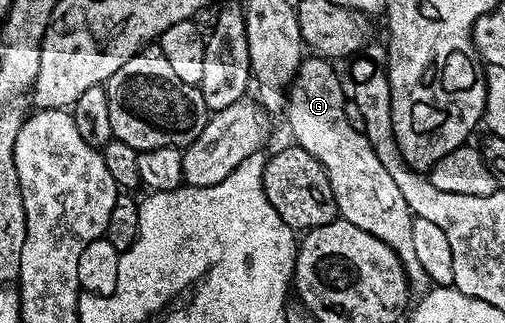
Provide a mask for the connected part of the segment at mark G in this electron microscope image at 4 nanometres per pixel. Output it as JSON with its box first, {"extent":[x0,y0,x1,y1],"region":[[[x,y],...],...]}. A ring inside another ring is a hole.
{"extent":[285,54,431,294],"region":[[[314,54],[308,55],[300,64],[299,69],[295,71],[295,79],[291,81],[291,87],[288,88],[285,97],[285,112],[287,108],[287,124],[291,127],[291,136],[296,145],[305,150],[309,150],[309,154],[313,154],[313,158],[317,158],[317,162],[321,162],[321,166],[326,170],[329,178],[329,186],[333,190],[333,198],[335,199],[335,206],[338,215],[342,219],[353,222],[353,226],[361,226],[361,230],[365,230],[369,234],[373,234],[373,238],[381,238],[381,242],[385,242],[385,246],[389,246],[396,254],[400,262],[403,263],[403,269],[407,275],[407,283],[410,285],[412,291],[417,294],[422,294],[430,289],[431,283],[428,275],[425,274],[425,266],[421,266],[421,262],[417,258],[417,253],[413,250],[413,217],[409,206],[405,202],[405,198],[401,195],[401,190],[397,190],[397,182],[393,182],[392,176],[387,173],[385,166],[381,166],[381,161],[377,159],[377,154],[373,154],[373,146],[369,146],[367,136],[364,132],[358,132],[353,128],[352,123],[345,116],[345,106],[349,101],[348,93],[345,91],[345,84],[339,81],[339,76],[335,73],[336,65],[332,61]]]}

